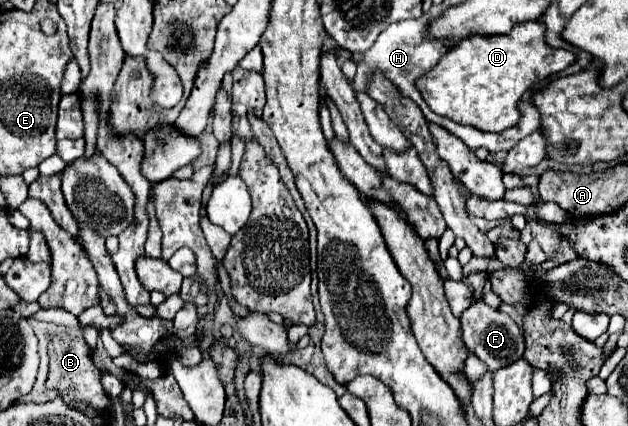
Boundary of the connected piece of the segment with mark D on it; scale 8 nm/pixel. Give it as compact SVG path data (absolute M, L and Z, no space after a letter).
M526 21L514 25L508 35L472 35L462 39L416 81L416 87L436 115L460 125L472 125L480 131L504 131L518 123L516 105L522 93L574 61L574 53L552 49L544 43L544 27L540 21Z

